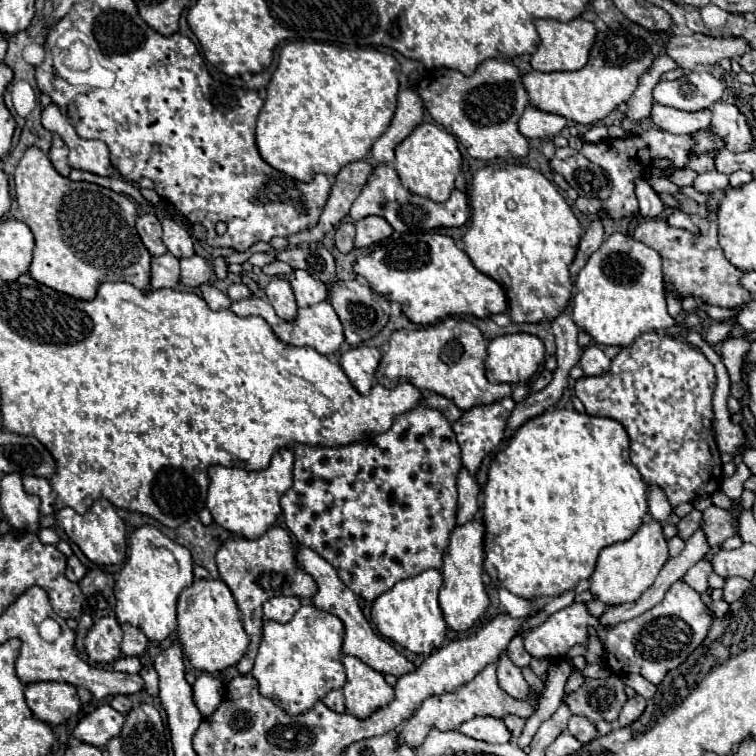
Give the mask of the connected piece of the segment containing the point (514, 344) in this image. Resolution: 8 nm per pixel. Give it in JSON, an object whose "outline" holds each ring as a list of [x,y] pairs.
{"outline":[[[529,333],[495,337],[487,347],[485,375],[491,383],[527,383],[545,359],[543,341]]]}

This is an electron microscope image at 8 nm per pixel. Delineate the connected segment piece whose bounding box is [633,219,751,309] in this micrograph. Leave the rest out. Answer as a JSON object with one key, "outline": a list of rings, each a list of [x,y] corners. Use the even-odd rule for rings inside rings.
{"outline":[[[643,219],[643,223],[637,225],[633,237],[637,237],[637,241],[649,245],[651,249],[655,249],[661,255],[665,283],[671,285],[681,297],[693,295],[693,297],[701,297],[701,301],[707,305],[731,307],[731,309],[737,305],[743,305],[751,299],[751,295],[745,289],[741,289],[741,285],[739,285],[739,277],[743,271],[733,267],[727,261],[721,245],[717,241],[715,219],[711,221],[709,231],[699,233],[697,237],[691,235],[689,231],[669,227],[665,219]]]}

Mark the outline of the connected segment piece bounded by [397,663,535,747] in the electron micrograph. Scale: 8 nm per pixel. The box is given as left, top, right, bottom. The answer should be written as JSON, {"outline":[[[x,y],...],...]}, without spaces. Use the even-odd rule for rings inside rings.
{"outline":[[[491,663],[481,673],[477,673],[473,681],[457,687],[453,693],[443,693],[443,695],[435,695],[435,697],[425,699],[421,703],[421,707],[417,709],[417,713],[411,719],[407,719],[407,727],[401,735],[397,735],[397,741],[407,743],[409,747],[417,747],[417,745],[421,745],[421,741],[425,739],[425,733],[429,733],[431,727],[437,727],[441,731],[451,731],[451,729],[459,729],[461,723],[465,723],[473,717],[479,717],[479,715],[493,715],[493,717],[501,719],[507,713],[515,713],[515,715],[527,719],[535,711],[533,701],[513,701],[513,697],[509,697],[497,685],[495,669],[497,669],[497,665]]]}

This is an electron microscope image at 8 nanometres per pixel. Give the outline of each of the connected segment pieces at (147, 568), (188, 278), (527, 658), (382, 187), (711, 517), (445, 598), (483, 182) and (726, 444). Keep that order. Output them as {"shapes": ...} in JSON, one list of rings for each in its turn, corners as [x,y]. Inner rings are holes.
{"shapes":[[[[143,525],[129,537],[129,555],[115,583],[117,621],[139,627],[147,639],[163,641],[177,629],[177,597],[193,583],[193,559],[189,549],[165,537],[157,527]]],[[[193,255],[189,259],[181,259],[181,281],[187,287],[197,289],[199,285],[209,281],[211,273],[213,271],[211,271],[209,263],[203,257],[199,257],[199,255]]],[[[523,634],[516,635],[510,641],[509,647],[507,647],[507,655],[519,668],[529,666],[532,657],[524,649]]],[[[379,165],[379,167],[375,167],[375,171],[369,177],[367,185],[363,187],[361,195],[351,205],[351,213],[349,213],[349,217],[353,221],[359,221],[359,219],[369,217],[369,215],[383,217],[399,233],[415,231],[415,229],[429,231],[429,229],[461,227],[461,225],[465,225],[465,221],[469,219],[469,203],[467,203],[467,195],[461,193],[461,191],[457,191],[457,189],[451,193],[451,197],[445,203],[435,203],[431,199],[419,197],[419,195],[407,191],[401,185],[401,181],[399,181],[399,177],[397,177],[397,173],[395,173],[393,167]]],[[[719,507],[705,509],[701,525],[705,525],[705,533],[709,537],[711,549],[721,547],[721,543],[725,539],[737,535],[737,531],[739,531],[739,521],[729,511],[719,509]]],[[[471,519],[451,531],[447,553],[443,555],[443,567],[441,567],[443,585],[439,589],[439,605],[443,609],[447,625],[455,631],[469,629],[489,605],[489,597],[481,581],[483,559],[485,559],[483,539],[485,539],[485,525],[477,519]]],[[[485,165],[471,179],[471,211],[471,225],[463,237],[465,253],[481,273],[507,289],[511,319],[515,323],[547,323],[563,313],[573,291],[569,265],[575,257],[583,229],[557,187],[527,165]]],[[[715,351],[707,353],[707,359],[713,361],[715,365],[715,375],[717,375],[717,387],[713,393],[713,411],[715,411],[715,419],[713,419],[713,429],[715,429],[715,441],[721,453],[729,453],[733,455],[737,451],[737,445],[741,445],[741,427],[733,425],[729,419],[729,411],[727,411],[727,397],[729,397],[729,375],[727,369],[723,365],[723,361],[715,355]]]]}

